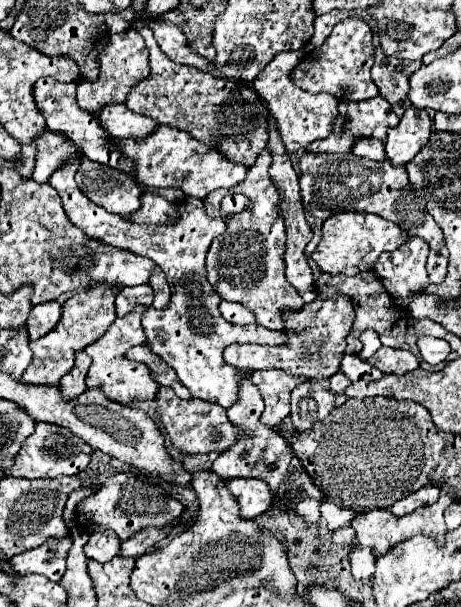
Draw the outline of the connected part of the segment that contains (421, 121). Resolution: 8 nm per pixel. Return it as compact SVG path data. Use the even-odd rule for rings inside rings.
M408 108L406 114L400 118L400 124L388 130L386 138L386 156L392 166L408 164L422 146L428 144L432 120L426 110Z

